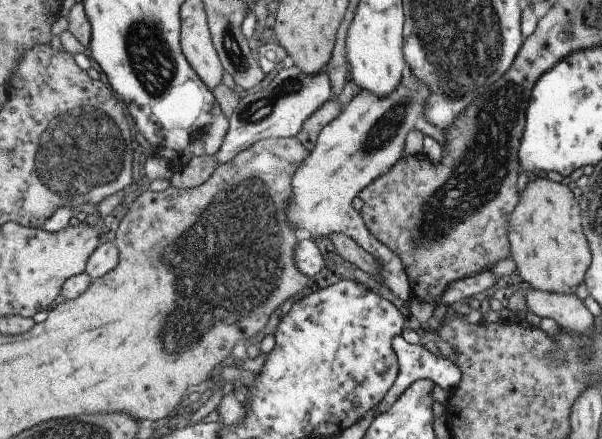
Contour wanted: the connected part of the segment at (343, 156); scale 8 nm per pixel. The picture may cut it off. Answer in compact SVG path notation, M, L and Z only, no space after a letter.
M408 68L398 90L386 98L378 98L372 92L360 90L352 102L318 134L314 148L308 152L292 176L292 196L286 204L286 220L290 228L305 229L312 238L333 233L346 234L376 259L384 285L405 302L411 296L405 267L396 253L370 234L361 214L352 208L352 200L362 188L366 188L378 176L386 174L401 160L404 142L410 130L422 131L424 136L428 135L444 148L446 133L440 128L434 128L432 124L426 124L426 98L428 86L420 84Z

